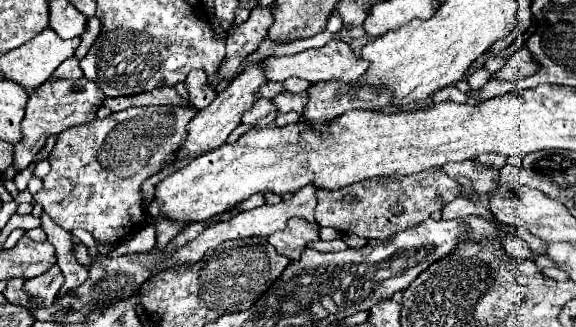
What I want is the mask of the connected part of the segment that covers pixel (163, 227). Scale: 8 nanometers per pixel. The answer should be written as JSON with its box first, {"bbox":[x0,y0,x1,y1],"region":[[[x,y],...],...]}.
{"bbox":[148,217,184,249],"region":[[[152,217],[148,219],[148,223],[156,227],[156,245],[154,245],[154,249],[166,247],[168,241],[176,235],[176,231],[184,227],[182,223],[176,223],[176,221],[170,221],[170,219],[158,219],[158,221],[154,221]]]}

